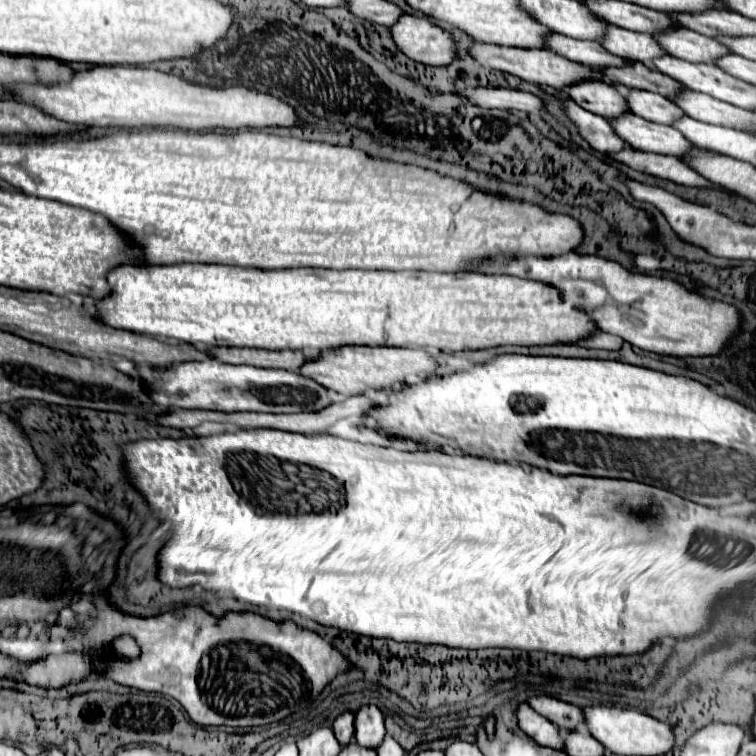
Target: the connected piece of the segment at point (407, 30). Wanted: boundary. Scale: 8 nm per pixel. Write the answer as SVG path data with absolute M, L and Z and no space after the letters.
M403 15L391 27L397 47L413 61L425 65L449 65L457 59L453 35L425 17Z

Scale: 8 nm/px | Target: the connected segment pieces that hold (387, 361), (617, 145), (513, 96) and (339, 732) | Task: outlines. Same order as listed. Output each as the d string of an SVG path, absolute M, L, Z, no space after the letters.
M347 345L341 347L341 355L333 355L331 351L323 351L317 359L307 361L299 373L315 379L327 389L333 389L343 395L363 395L367 389L383 391L393 387L395 383L405 385L409 375L425 375L435 377L439 369L439 361L433 353L425 349L397 349L397 347L357 347Z
M569 101L567 103L567 113L573 119L573 123L577 125L579 133L589 141L589 145L601 153L613 153L613 151L621 151L621 147L625 147L627 143L613 131L613 127L609 125L607 119L589 113L585 109L581 109L577 103Z
M475 89L473 93L465 95L471 103L479 107L497 107L509 111L525 111L525 113L541 113L545 109L543 99L533 93L517 91L517 89Z
M343 713L341 717L337 717L337 721L333 723L333 731L335 731L335 737L339 741L339 745L349 745L351 737L353 737L353 713Z

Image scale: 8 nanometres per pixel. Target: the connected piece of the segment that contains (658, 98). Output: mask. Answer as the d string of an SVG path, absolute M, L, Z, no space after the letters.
M631 89L627 93L627 101L635 115L661 125L673 125L673 119L681 119L681 115L685 115L685 111L673 107L673 103L669 103L667 97L649 91Z

